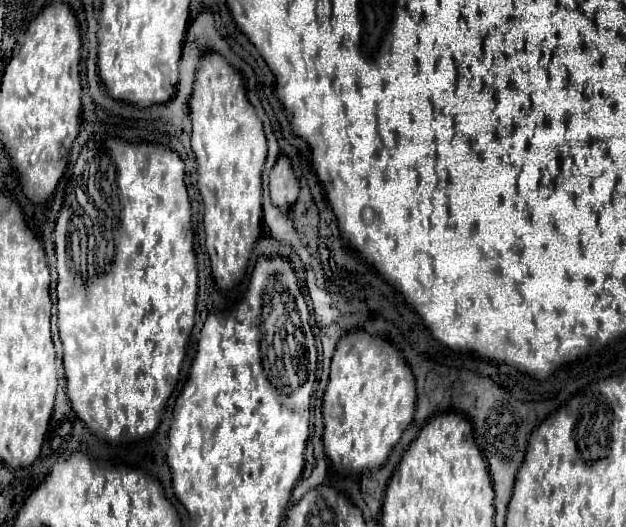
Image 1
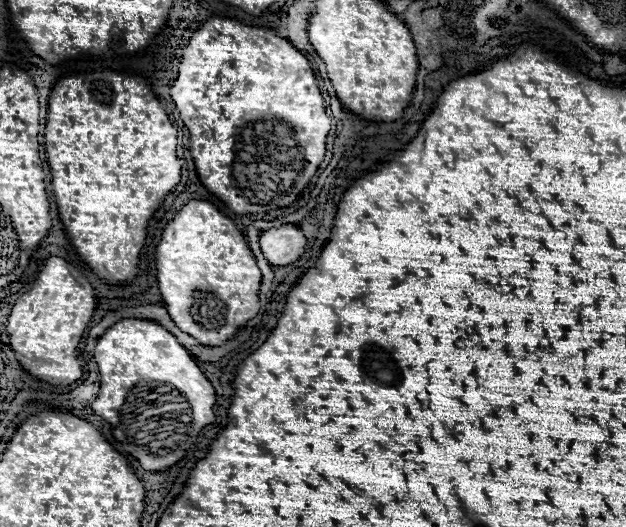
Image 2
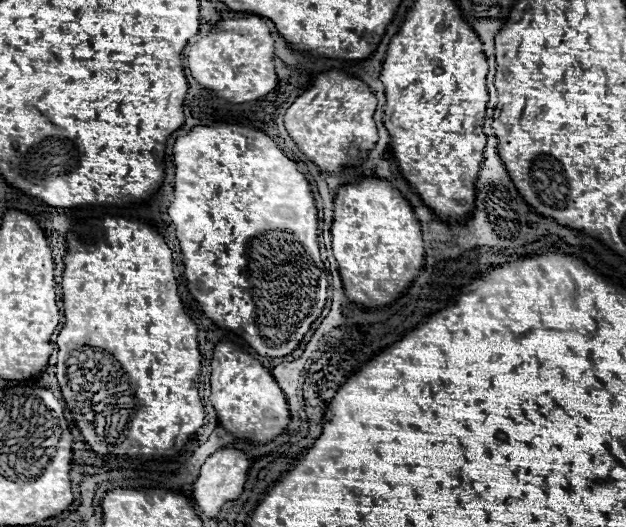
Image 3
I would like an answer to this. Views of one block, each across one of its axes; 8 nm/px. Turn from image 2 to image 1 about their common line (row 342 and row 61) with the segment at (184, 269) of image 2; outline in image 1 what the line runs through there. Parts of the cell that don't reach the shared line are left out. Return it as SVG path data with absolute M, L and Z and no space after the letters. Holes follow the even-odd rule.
M208 52L200 60L196 72L194 94L190 100L190 118L192 118L192 150L198 160L198 190L204 200L204 230L206 230L206 250L212 262L212 276L216 286L222 292L232 290L242 282L246 266L254 248L254 242L260 236L262 228L262 168L266 162L266 136L260 118L250 104L242 76L214 52Z

